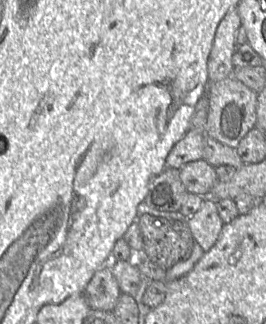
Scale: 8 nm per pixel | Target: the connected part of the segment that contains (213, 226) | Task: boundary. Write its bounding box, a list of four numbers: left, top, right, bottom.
[186,198,223,253]

